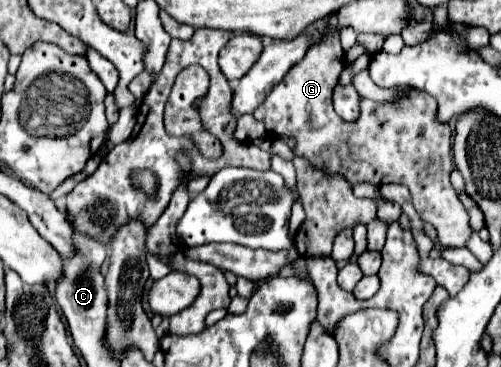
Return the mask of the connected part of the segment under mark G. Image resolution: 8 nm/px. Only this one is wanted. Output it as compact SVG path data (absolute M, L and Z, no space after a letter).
M337 32L323 36L320 43L307 50L305 58L287 72L287 76L271 90L265 102L253 112L255 120L265 124L267 136L275 136L285 142L293 140L295 156L309 160L313 168L325 174L343 176L351 186L359 182L369 182L373 186L383 186L383 184L407 186L417 214L421 216L423 222L429 222L435 226L441 246L463 248L471 238L473 228L469 224L469 214L451 184L451 172L455 170L453 150L451 150L451 128L447 122L441 122L437 118L437 100L417 90L407 90L393 102L375 102L375 100L361 98L359 118L355 122L345 122L333 110L332 102L334 87L344 68L343 60L336 55L340 52L340 37Z

